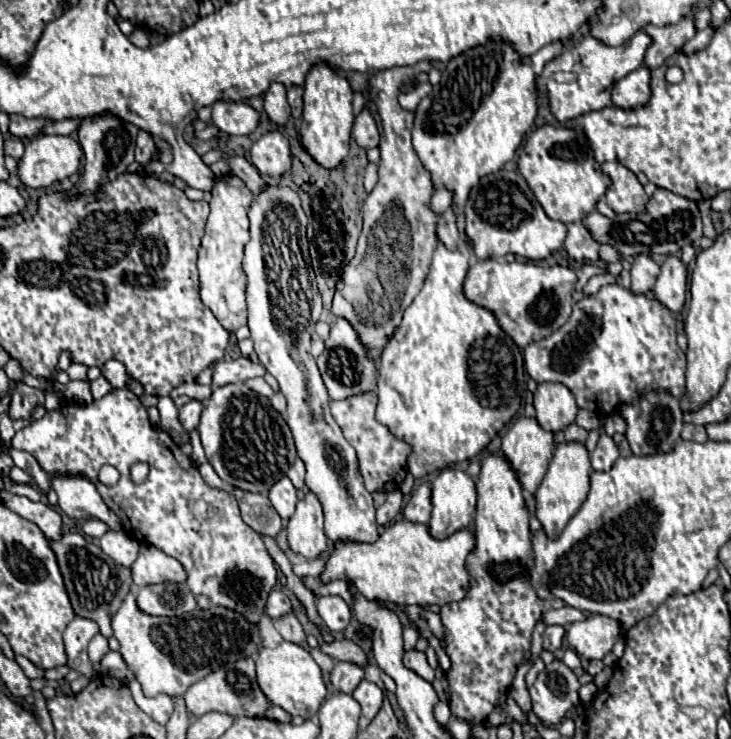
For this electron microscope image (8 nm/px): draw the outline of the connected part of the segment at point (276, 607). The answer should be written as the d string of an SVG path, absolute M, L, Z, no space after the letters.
M272 590L270 594L268 594L268 600L266 600L266 614L268 616L272 616L272 618L278 618L278 616L282 616L282 614L286 614L286 612L290 612L292 610L292 606L290 606L290 600L288 600L288 596L282 592L282 590Z

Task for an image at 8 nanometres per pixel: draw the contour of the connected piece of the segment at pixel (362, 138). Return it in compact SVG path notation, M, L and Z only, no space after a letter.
M364 106L364 110L362 110L362 112L356 116L356 120L354 120L352 136L354 136L354 140L356 140L362 148L374 148L374 146L378 146L378 140L380 140L378 126L376 126L376 120L374 120L372 112L368 112L366 106Z

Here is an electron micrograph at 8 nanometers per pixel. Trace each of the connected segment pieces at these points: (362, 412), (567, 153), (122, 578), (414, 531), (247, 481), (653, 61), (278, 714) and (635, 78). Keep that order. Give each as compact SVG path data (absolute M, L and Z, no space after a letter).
M364 392L364 396L350 396L348 400L332 400L332 416L338 422L338 426L344 432L344 438L350 442L350 446L356 450L360 460L360 474L364 476L364 484L368 492L376 490L398 490L402 480L406 478L406 458L410 454L410 446L396 436L390 434L390 430L376 422L374 410L376 410L378 396L376 392Z
M542 126L534 130L518 158L518 170L532 188L546 216L564 224L584 220L592 210L596 210L596 202L610 186L610 178L598 172L596 166L598 164L584 134L576 132L574 128L560 126Z
M64 532L60 540L50 540L50 548L56 554L56 560L66 584L66 592L70 596L76 616L94 620L100 626L100 634L104 634L107 639L113 636L110 625L112 606L114 602L122 602L124 596L128 594L132 586L132 570L120 568L120 564L116 564L114 560L108 560L108 556L100 552L100 546L86 540L78 532L76 534Z
M400 520L386 526L384 532L378 536L378 540L372 544L356 544L352 540L340 540L340 544L332 544L324 572L318 576L318 580L324 584L332 580L346 580L354 584L358 594L362 594L366 600L382 600L384 604L392 602L392 604L444 606L450 602L458 602L466 596L466 590L470 586L470 574L464 568L464 560L472 552L472 548L474 548L472 530L458 530L446 540L434 540L426 524L412 524L408 520Z
M226 384L212 392L208 398L198 434L206 450L208 462L218 476L236 488L266 494L270 486L286 476L290 464L296 460L292 432L280 412L272 408L270 400L250 390L246 384Z
M684 18L678 24L672 26L646 26L646 34L652 38L652 44L648 46L648 52L644 56L644 64L650 70L656 70L660 64L666 62L668 56L678 52L694 34L694 18Z
M270 704L270 708L266 711L266 718L276 720L281 723L291 722L293 717L279 706Z
M638 68L626 78L618 80L612 88L612 104L622 110L632 110L648 104L650 96L650 70Z

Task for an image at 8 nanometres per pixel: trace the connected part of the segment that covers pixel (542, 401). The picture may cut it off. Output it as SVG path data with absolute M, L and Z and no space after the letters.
M552 382L538 386L538 390L534 392L534 408L538 424L552 434L566 430L576 420L578 412L572 392L568 392L568 388L564 388L562 384Z

